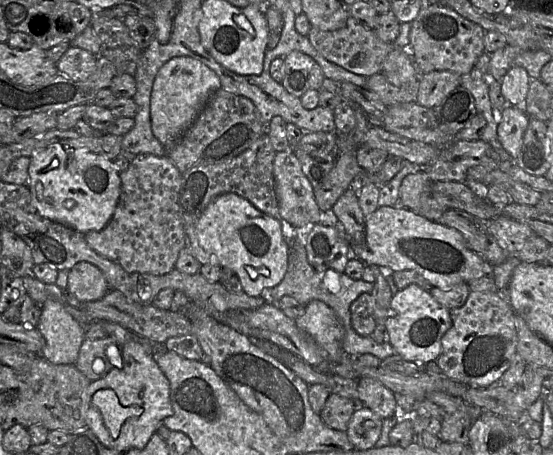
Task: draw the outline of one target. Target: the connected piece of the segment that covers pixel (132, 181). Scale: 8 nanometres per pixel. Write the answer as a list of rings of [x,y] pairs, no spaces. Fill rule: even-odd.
[[[138,154],[129,167],[120,173],[121,192],[114,213],[100,231],[89,231],[84,238],[97,254],[119,264],[129,273],[165,275],[175,269],[180,251],[187,246],[187,237],[180,215],[178,196],[181,173],[167,155],[158,157]]]

